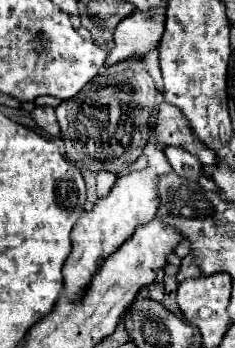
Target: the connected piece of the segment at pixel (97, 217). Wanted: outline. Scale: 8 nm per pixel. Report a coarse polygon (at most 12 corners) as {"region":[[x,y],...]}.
{"region":[[155,169],[119,177],[71,231],[73,299],[157,215]]}

